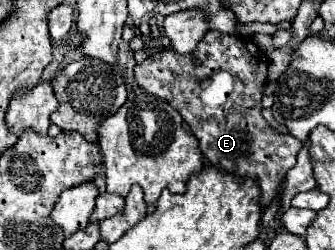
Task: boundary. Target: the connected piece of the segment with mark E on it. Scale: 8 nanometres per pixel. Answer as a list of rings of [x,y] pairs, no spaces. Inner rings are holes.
[[[209,31],[189,55],[175,53],[173,47],[157,49],[149,59],[135,65],[135,81],[143,91],[165,99],[181,113],[211,165],[235,177],[257,179],[263,207],[271,203],[303,143],[291,135],[279,135],[263,119],[261,97],[267,81],[267,57],[249,37]],[[195,59],[199,65],[193,63]]]

